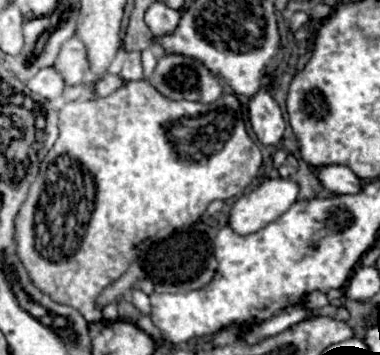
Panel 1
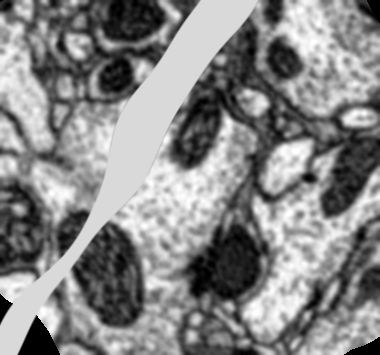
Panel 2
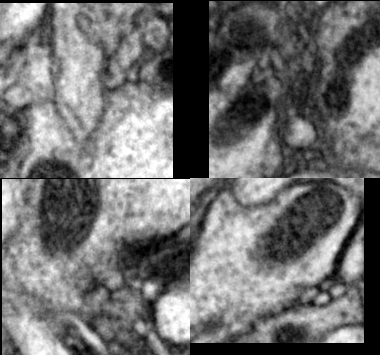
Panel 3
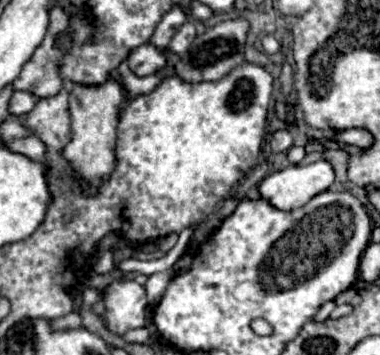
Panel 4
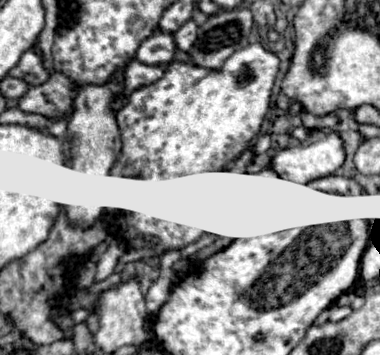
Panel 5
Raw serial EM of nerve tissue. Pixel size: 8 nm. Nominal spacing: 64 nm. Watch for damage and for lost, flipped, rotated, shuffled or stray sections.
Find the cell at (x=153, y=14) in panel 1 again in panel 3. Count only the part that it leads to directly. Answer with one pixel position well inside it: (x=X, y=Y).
(x=157, y=33)

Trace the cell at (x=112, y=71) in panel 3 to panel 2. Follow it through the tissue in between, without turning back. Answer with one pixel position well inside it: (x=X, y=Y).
(x=60, y=112)

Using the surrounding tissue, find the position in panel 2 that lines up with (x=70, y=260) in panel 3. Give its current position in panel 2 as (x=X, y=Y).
(x=140, y=317)

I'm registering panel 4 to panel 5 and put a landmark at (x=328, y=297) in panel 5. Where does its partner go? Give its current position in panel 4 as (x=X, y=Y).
(x=328, y=293)

